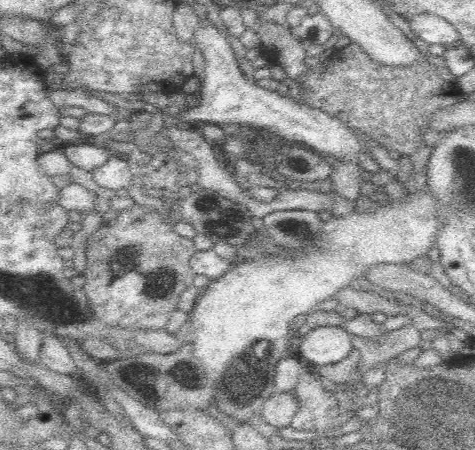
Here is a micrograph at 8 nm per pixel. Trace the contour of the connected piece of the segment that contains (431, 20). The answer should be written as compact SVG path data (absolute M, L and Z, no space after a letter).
M416 14L408 20L412 37L428 44L440 44L446 48L459 42L459 34L452 24L435 14Z

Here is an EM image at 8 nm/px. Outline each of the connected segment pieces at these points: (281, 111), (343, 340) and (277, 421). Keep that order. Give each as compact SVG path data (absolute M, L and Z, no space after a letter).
M208 20L200 31L196 31L196 48L204 57L204 77L199 81L202 91L201 101L190 107L186 114L179 115L188 123L239 125L267 130L278 134L279 138L288 138L288 142L306 145L327 159L338 161L356 161L364 153L365 145L354 130L338 121L327 112L308 106L298 100L294 93L280 94L259 86L254 77L244 75L238 65L238 56L230 47L227 35L218 30Z
M321 326L303 336L296 352L309 365L332 365L346 358L353 349L352 335L342 326Z
M293 391L280 392L266 399L262 410L256 419L271 424L277 429L286 428L294 415L299 411L299 402Z

